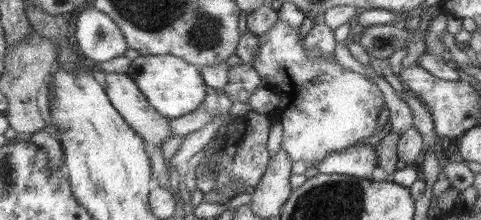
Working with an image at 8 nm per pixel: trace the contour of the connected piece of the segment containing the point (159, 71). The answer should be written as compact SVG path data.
M140 56L132 61L127 75L134 79L150 105L169 120L193 113L206 97L207 86L200 69L175 56Z

